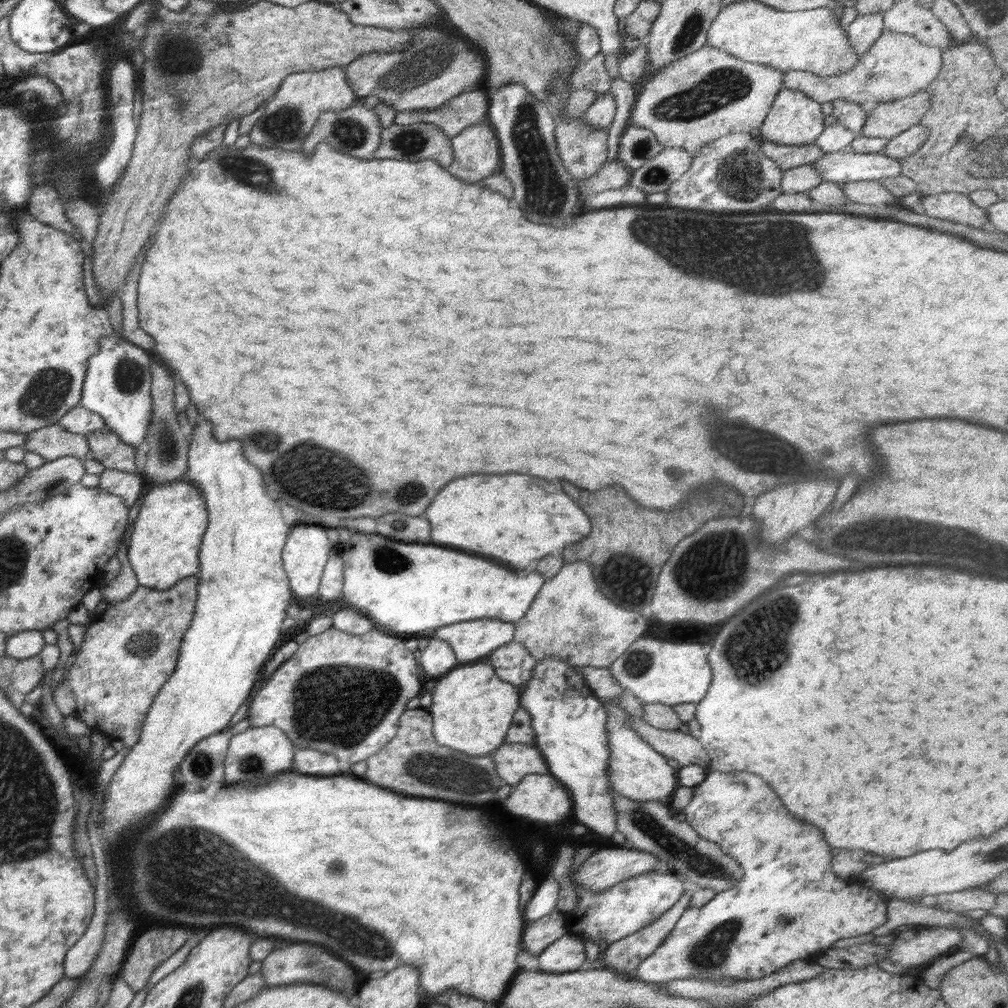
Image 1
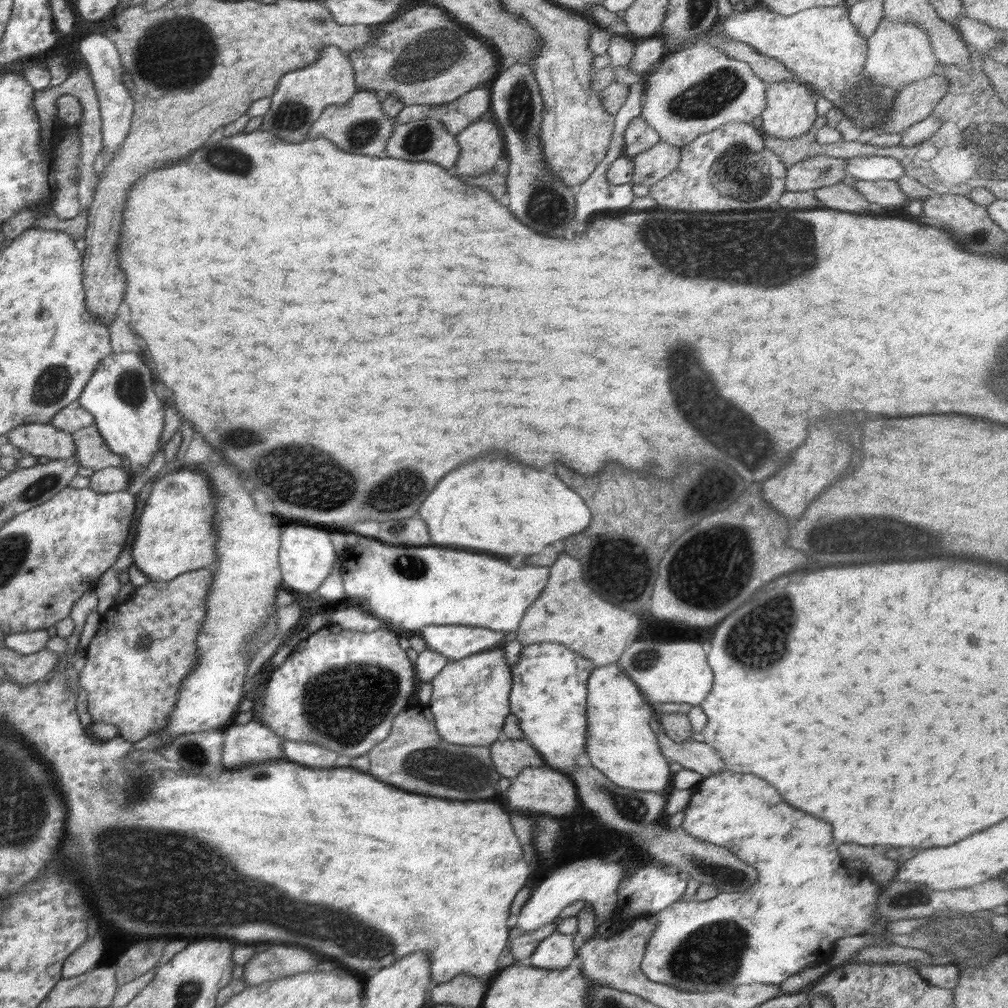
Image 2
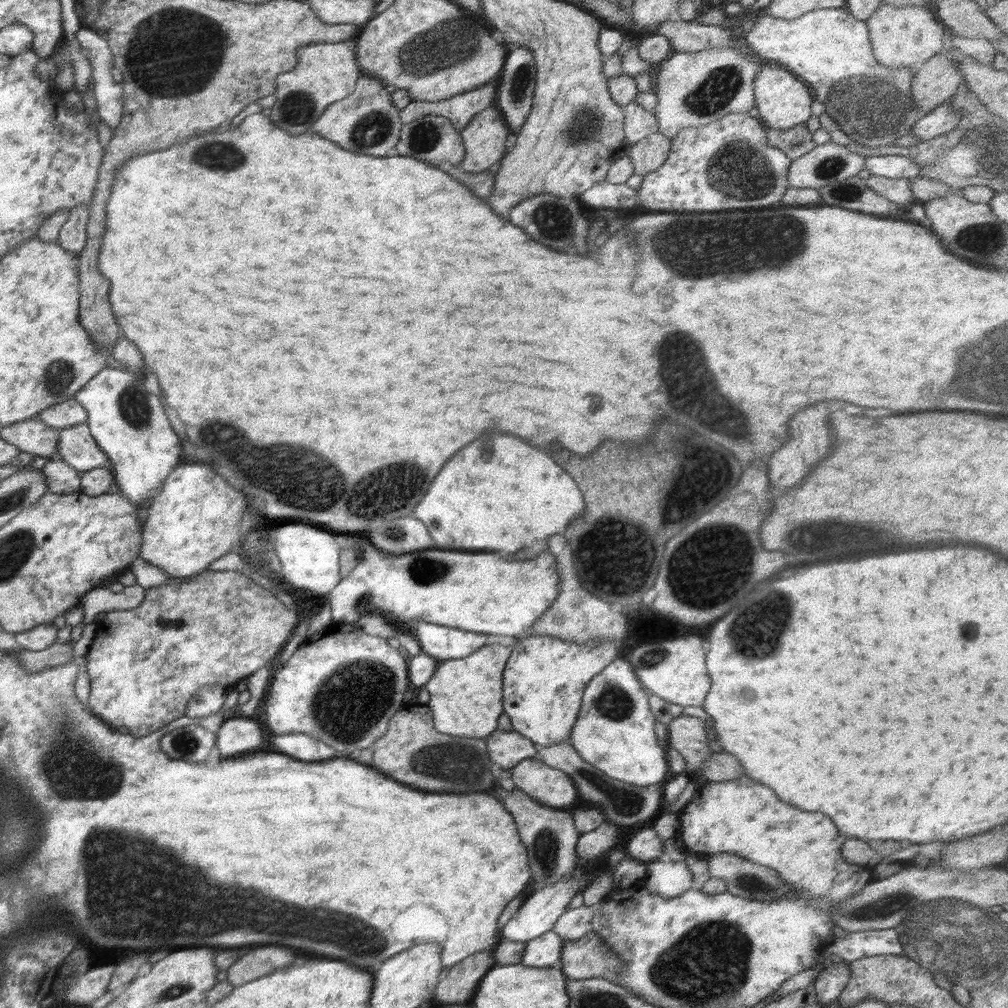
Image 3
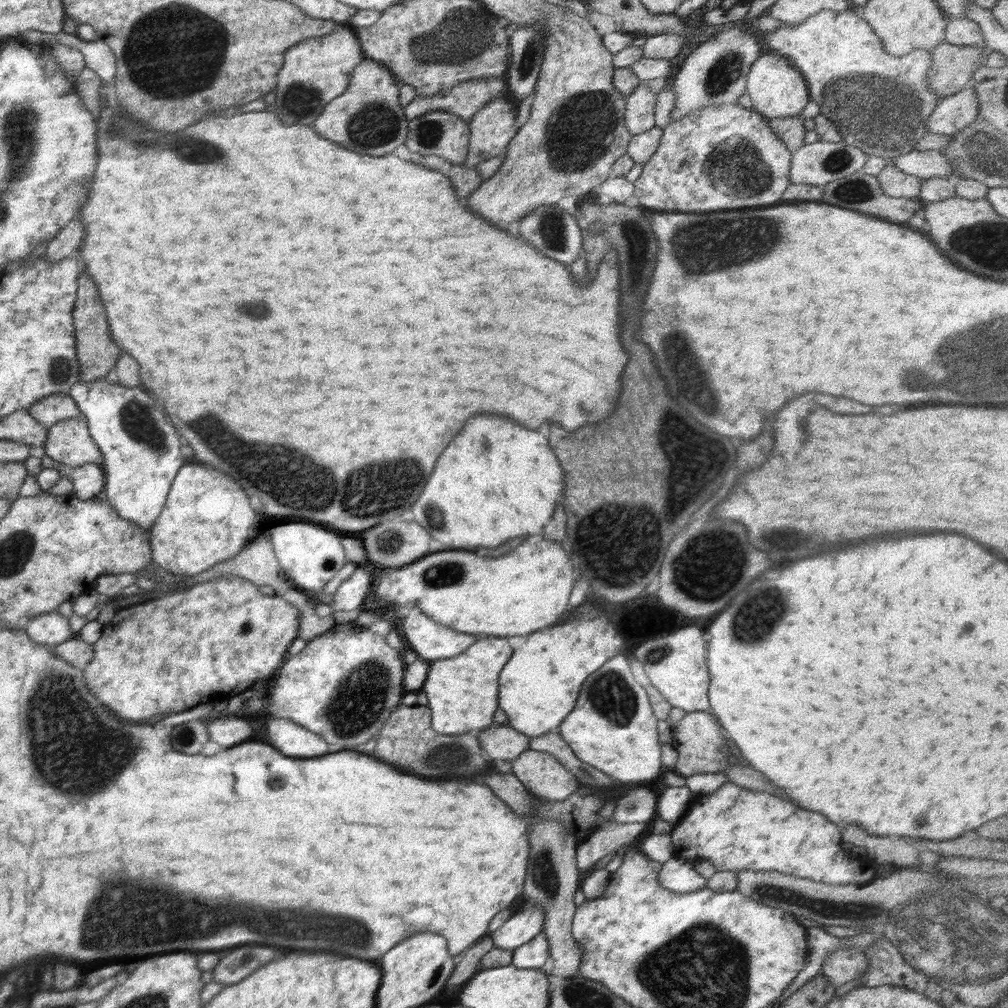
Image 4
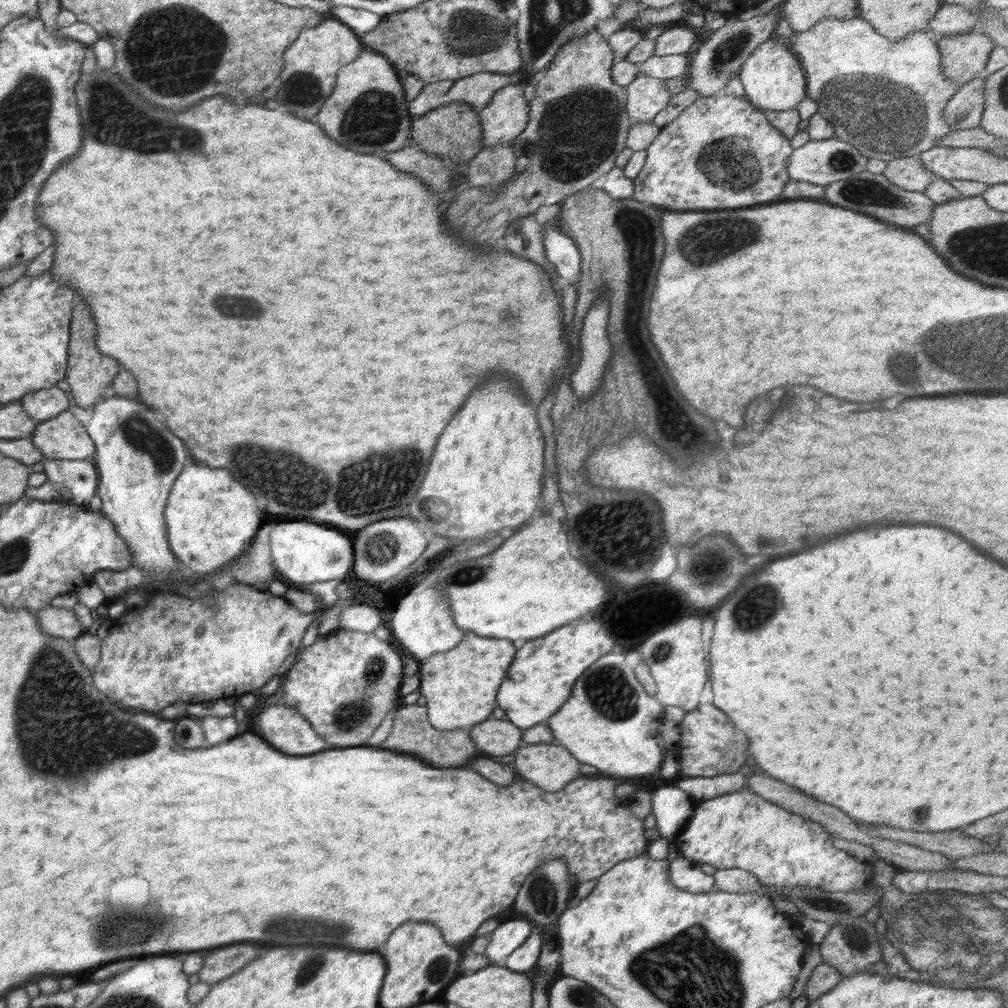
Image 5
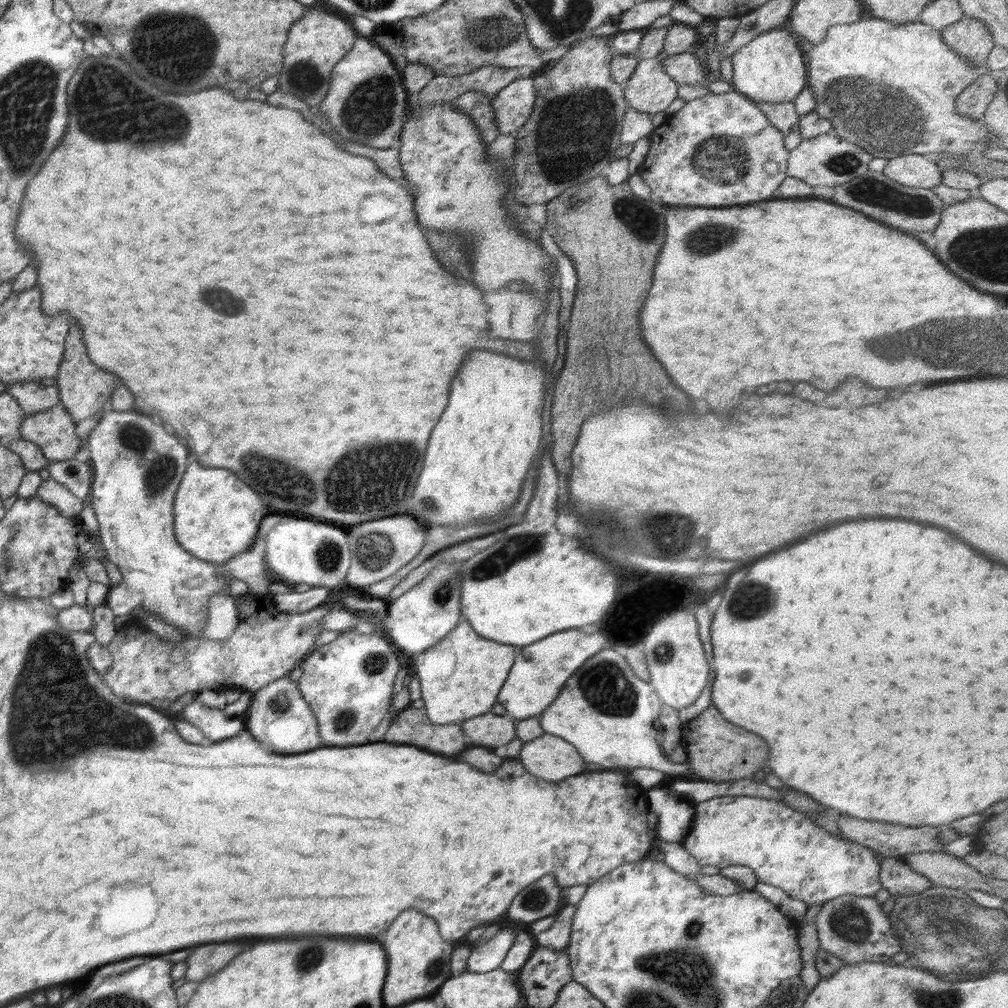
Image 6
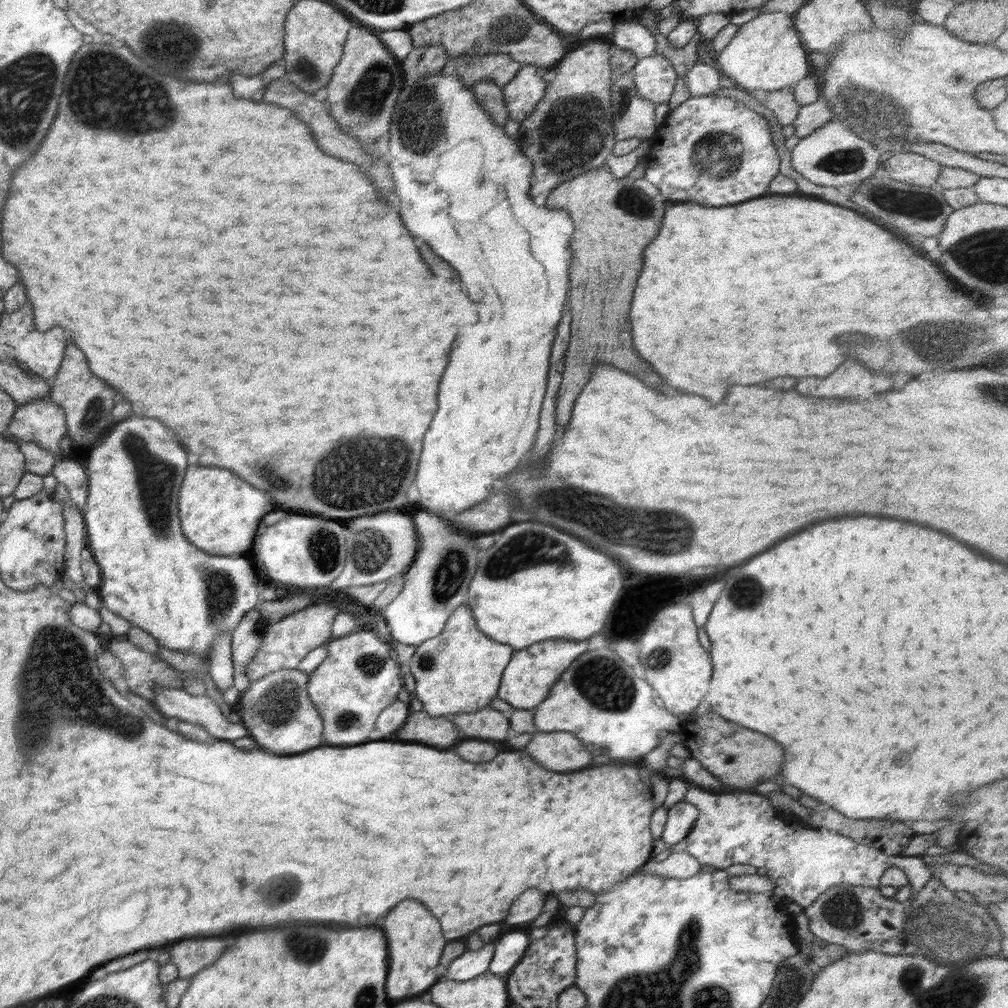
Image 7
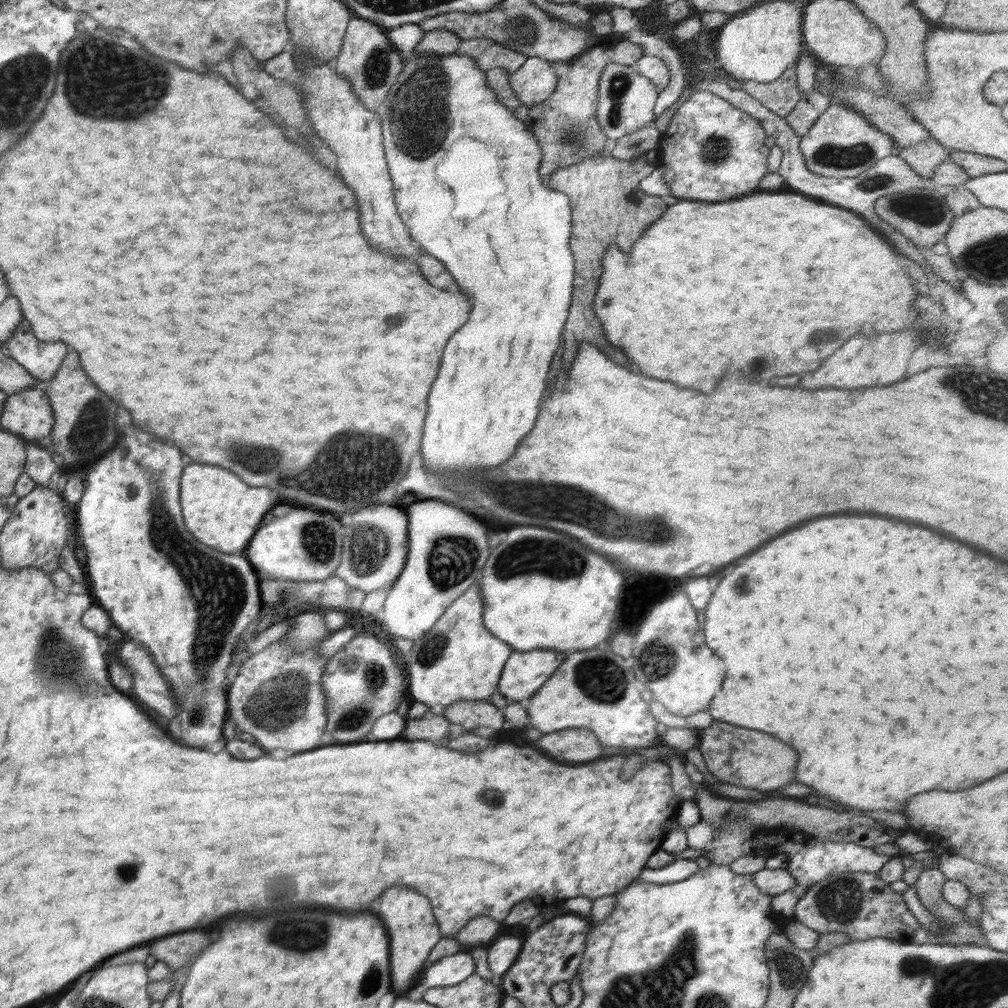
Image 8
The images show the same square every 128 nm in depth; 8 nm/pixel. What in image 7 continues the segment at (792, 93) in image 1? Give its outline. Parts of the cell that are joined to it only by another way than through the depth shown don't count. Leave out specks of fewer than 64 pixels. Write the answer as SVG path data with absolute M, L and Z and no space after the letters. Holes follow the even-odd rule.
M775 13L758 16L738 26L739 30L732 41L717 56L722 75L730 77L737 87L749 92L774 92L786 86L793 88L809 74L807 53L799 40L793 20L794 14Z

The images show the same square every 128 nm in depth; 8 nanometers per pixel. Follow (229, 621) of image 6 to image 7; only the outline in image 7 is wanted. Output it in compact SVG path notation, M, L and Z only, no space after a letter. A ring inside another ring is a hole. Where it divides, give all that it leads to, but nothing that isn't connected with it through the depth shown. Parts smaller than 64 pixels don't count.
M222 633L218 635L216 641L212 641L212 651L210 651L210 668L208 674L215 682L216 688L221 692L226 692L233 685L234 661L232 661L232 633Z

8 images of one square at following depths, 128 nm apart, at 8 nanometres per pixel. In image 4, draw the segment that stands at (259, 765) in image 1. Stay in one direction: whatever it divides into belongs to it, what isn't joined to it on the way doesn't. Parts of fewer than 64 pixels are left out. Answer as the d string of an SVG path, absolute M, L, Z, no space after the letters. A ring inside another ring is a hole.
M233 715L216 718L206 723L206 728L209 740L218 743L224 749L238 746L254 736L250 723Z

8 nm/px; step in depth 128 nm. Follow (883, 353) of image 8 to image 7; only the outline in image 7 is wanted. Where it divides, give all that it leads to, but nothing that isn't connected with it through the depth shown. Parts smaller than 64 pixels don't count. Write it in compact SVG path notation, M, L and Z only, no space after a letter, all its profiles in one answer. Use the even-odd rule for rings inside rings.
M854 360L844 362L838 372L828 378L806 378L796 384L796 392L812 398L868 398L892 388L892 378L868 372Z

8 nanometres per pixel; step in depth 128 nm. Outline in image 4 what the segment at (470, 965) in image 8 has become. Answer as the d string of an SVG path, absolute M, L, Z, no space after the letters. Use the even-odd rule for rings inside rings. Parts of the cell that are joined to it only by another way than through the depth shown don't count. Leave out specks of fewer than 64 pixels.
M526 903L522 910L514 913L500 928L490 934L494 947L515 949L530 942L544 930L544 911L540 905Z

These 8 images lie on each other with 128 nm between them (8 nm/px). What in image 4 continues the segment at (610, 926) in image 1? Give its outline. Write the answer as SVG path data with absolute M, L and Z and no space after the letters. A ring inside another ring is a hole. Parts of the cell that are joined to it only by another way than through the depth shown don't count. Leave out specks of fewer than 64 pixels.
M675 857L662 863L658 884L672 892L684 894L706 887L707 879L694 870L694 861Z

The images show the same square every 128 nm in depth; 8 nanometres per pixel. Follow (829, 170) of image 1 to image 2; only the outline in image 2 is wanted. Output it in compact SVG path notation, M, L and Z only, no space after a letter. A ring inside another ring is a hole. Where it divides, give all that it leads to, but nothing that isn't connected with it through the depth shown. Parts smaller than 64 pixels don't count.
M860 157L846 160L846 172L856 180L888 179L896 181L905 174L900 162L889 157Z

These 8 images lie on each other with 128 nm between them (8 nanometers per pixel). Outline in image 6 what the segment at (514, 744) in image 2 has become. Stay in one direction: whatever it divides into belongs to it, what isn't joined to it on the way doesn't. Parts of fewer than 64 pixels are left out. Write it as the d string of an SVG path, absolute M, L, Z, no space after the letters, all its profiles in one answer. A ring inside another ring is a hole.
M492 712L474 716L461 723L464 734L473 745L487 747L493 751L502 751L509 742L516 738L516 724L508 715Z

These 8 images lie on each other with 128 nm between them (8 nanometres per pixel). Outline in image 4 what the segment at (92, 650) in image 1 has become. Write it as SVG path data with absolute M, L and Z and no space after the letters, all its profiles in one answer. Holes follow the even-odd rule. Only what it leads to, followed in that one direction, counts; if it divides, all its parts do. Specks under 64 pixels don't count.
M220 575L210 581L204 581L188 588L174 588L165 593L151 598L137 605L117 608L116 614L107 624L103 624L101 637L92 645L95 654L92 662L84 667L84 678L90 684L91 693L94 694L114 716L120 716L120 720L141 722L152 716L170 716L178 714L198 704L218 704L221 700L228 701L234 696L249 690L260 679L267 679L274 671L278 670L284 662L285 652L292 641L298 637L300 611L292 603L278 595L264 595L258 590L256 584L236 575Z

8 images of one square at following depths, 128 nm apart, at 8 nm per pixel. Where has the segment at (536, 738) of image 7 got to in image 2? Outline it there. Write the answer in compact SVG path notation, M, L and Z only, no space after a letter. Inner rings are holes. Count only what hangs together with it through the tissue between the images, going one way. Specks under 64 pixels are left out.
M547 764L543 768L528 768L511 779L511 786L506 791L508 804L515 808L516 813L537 816L563 818L572 813L577 800L577 788L568 774L554 771Z

